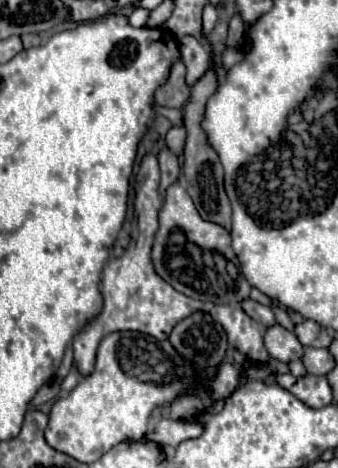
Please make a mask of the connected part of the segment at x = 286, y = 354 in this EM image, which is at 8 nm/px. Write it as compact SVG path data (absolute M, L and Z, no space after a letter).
M281 325L269 327L265 331L265 347L269 349L269 355L273 359L283 363L291 363L303 357L303 345L291 331L283 329Z

